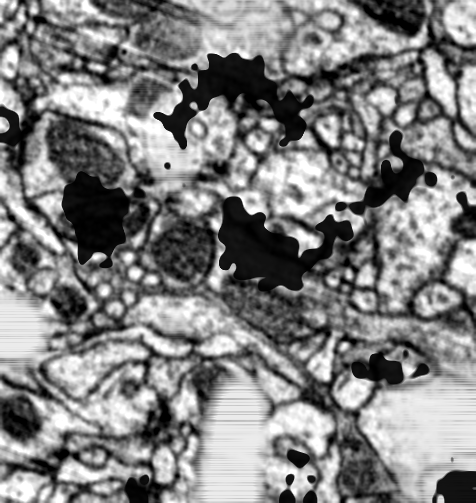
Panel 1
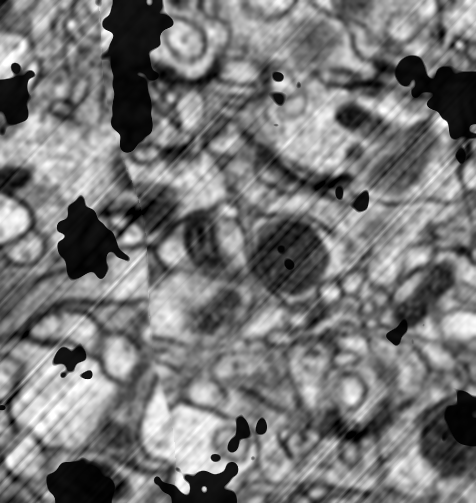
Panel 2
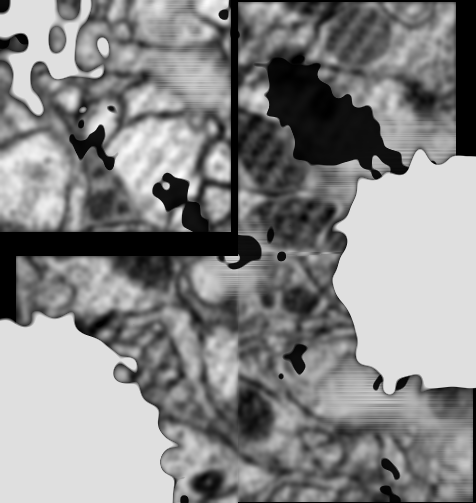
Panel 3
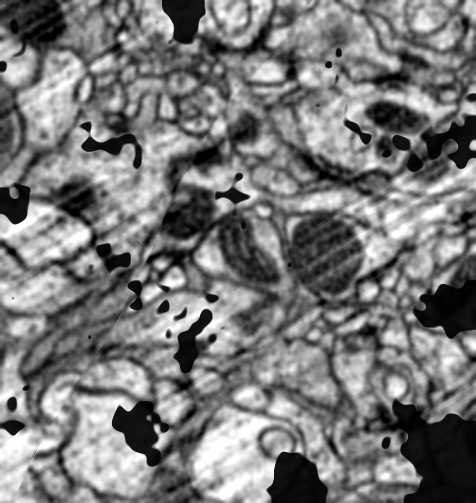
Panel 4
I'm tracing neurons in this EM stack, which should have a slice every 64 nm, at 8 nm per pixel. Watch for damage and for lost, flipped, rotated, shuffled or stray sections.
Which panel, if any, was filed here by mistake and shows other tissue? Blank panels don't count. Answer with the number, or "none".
none

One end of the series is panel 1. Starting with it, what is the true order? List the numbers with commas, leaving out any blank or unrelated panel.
1, 3, 2, 4

